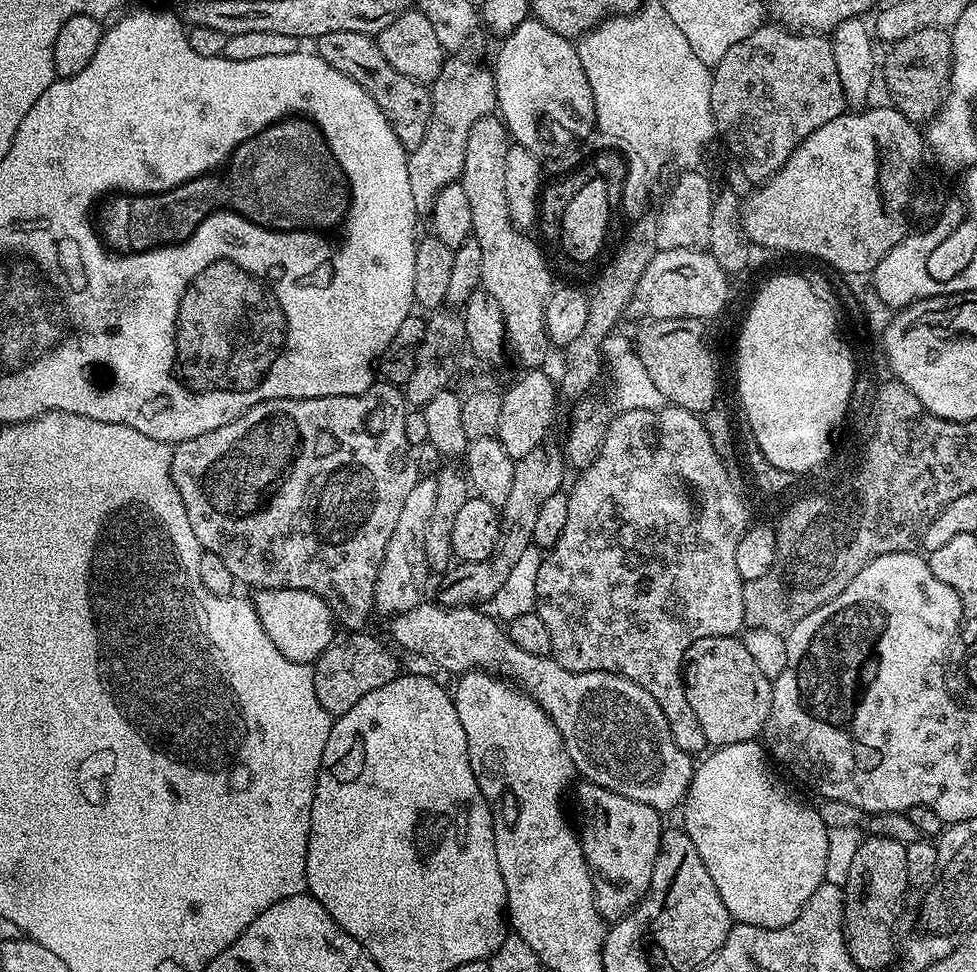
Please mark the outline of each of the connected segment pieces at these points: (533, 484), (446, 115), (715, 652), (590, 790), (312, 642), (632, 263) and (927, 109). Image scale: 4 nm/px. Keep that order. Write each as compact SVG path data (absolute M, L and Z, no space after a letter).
M546 442L522 459L516 461L514 468L513 485L510 486L509 497L500 509L500 532L497 545L490 552L490 556L480 562L461 561L453 565L443 575L440 592L436 596L437 603L444 607L469 607L493 601L496 592L507 579L513 566L519 561L522 553L530 545L535 527L535 519L542 508L542 503L563 489L564 464L566 458L563 449Z
M472 58L445 59L438 78L430 85L432 101L430 102L430 122L426 126L426 134L422 142L408 153L408 173L410 174L410 194L414 197L414 206L421 217L428 218L432 215L434 198L442 194L448 184L459 181L462 166L466 162L466 142L470 139L470 126L478 122L478 118L486 118L497 111L496 84L493 69L480 64L475 64Z
M736 636L698 638L698 642L686 650L683 674L686 702L694 709L709 745L756 740L763 733L772 705L773 681L758 670L743 639Z
M581 783L580 804L584 807L584 829L579 829L580 844L584 847L584 857L592 875L594 902L598 914L606 922L615 922L628 915L641 898L648 893L650 878L654 870L654 862L660 853L660 834L662 831L661 813L655 812L642 802L634 802L634 798L626 798L622 794L614 794L614 790L606 790L597 784Z
M261 588L255 593L254 603L262 630L270 634L270 642L274 642L290 662L312 664L337 639L338 621L318 594L289 588Z
M653 213L635 220L616 254L597 278L594 290L591 289L589 317L586 318L585 328L562 352L564 366L561 376L558 376L558 394L563 401L564 399L579 401L582 394L591 390L601 370L604 370L602 344L605 338L615 331L617 327L615 325L627 306L629 308L633 303L638 279L642 278L650 259L659 251L657 222L658 218Z
M923 28L906 38L896 41L887 49L888 57L882 60L882 78L888 83L891 103L907 120L913 122L931 121L941 111L940 99L949 91L948 78L952 75L952 37L943 28Z

